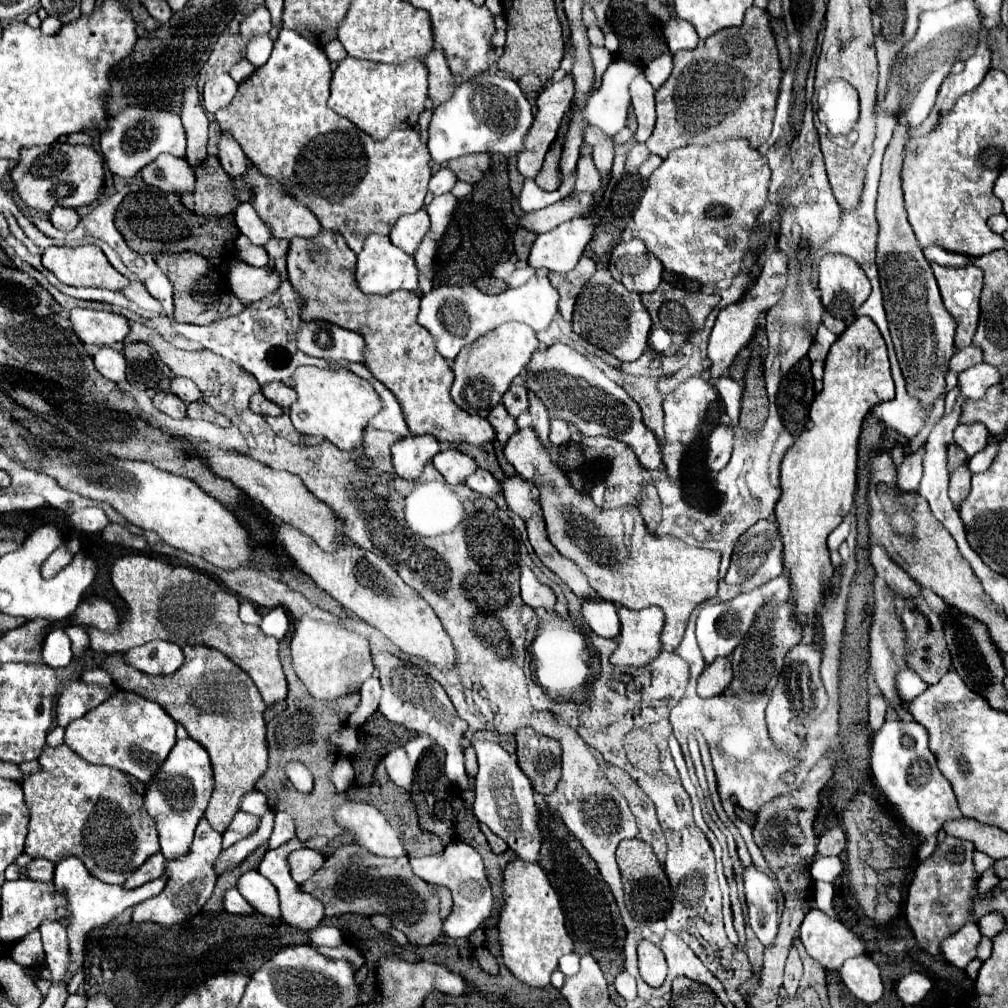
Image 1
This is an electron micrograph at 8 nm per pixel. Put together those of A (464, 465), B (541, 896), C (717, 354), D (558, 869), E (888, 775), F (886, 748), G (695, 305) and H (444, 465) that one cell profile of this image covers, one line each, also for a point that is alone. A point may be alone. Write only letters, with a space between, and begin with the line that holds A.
A H
B
C
D
E F
G

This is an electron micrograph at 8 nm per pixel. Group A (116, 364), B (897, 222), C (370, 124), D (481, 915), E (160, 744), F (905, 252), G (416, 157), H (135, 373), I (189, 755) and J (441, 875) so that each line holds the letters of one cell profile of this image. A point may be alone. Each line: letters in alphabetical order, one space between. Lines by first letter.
A
B F
C
D J
E
G
H
I

